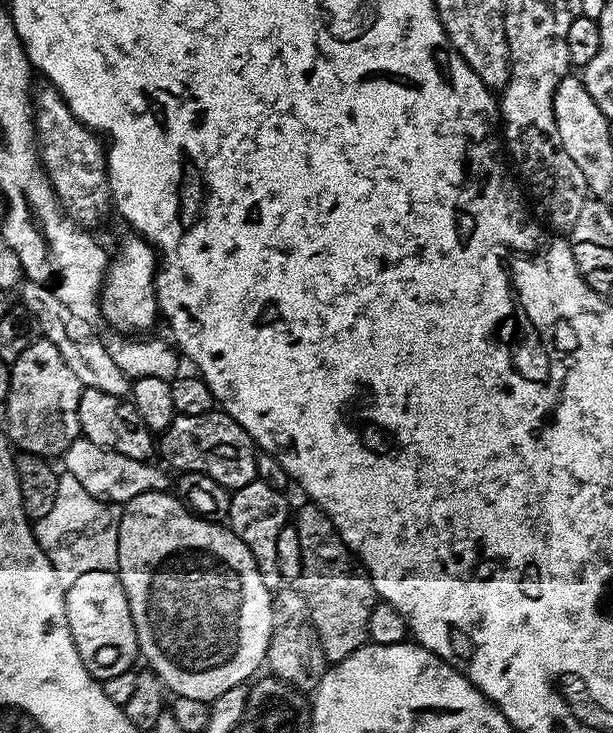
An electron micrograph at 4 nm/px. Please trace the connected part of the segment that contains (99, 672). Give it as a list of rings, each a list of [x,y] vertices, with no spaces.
[[[90,570],[90,574],[81,574],[79,578],[74,578],[72,584],[67,585],[64,601],[66,602],[66,618],[70,626],[70,634],[74,638],[74,646],[78,650],[78,658],[82,658],[82,662],[86,666],[86,670],[90,670],[90,674],[94,679],[103,682],[108,678],[115,678],[124,671],[133,671],[135,660],[138,660],[140,651],[140,643],[136,641],[136,631],[134,630],[134,618],[130,614],[130,606],[126,598],[126,590],[122,586],[119,575],[115,571],[107,572],[106,570]]]

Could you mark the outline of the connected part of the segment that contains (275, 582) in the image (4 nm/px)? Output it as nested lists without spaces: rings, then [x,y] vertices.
[[[260,479],[251,480],[246,486],[235,489],[231,493],[232,501],[230,502],[230,510],[226,517],[227,527],[250,550],[250,554],[262,574],[262,582],[266,582],[269,590],[279,589],[282,584],[282,581],[280,581],[280,535],[284,532],[284,523],[287,520],[289,523],[290,520],[290,508],[288,512],[288,500],[286,496],[283,491],[268,486],[266,482]]]

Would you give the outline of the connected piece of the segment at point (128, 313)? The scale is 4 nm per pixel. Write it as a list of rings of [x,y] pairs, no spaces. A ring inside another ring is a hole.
[[[131,238],[132,240],[128,240],[124,245],[120,248],[120,253],[115,253],[114,259],[109,263],[107,273],[104,277],[104,286],[100,290],[100,310],[103,316],[103,319],[108,319],[110,323],[113,324],[114,327],[117,328],[117,333],[120,334],[144,334],[147,328],[152,328],[156,324],[156,320],[158,321],[158,305],[156,302],[156,286],[158,283],[158,252],[157,249],[153,248],[151,244],[148,243],[147,240],[143,238]]]

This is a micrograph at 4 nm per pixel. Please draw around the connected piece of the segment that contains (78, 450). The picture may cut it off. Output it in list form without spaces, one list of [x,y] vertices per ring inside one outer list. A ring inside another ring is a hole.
[[[83,438],[75,440],[64,452],[62,463],[64,463],[63,471],[67,475],[78,478],[78,482],[82,482],[82,486],[86,486],[86,490],[94,494],[94,498],[106,500],[109,504],[123,506],[128,501],[138,498],[138,494],[162,492],[170,484],[170,476],[169,480],[167,476],[169,473],[163,467],[155,468],[155,463],[126,458],[126,454],[118,454],[102,446],[94,446],[94,442]]]

